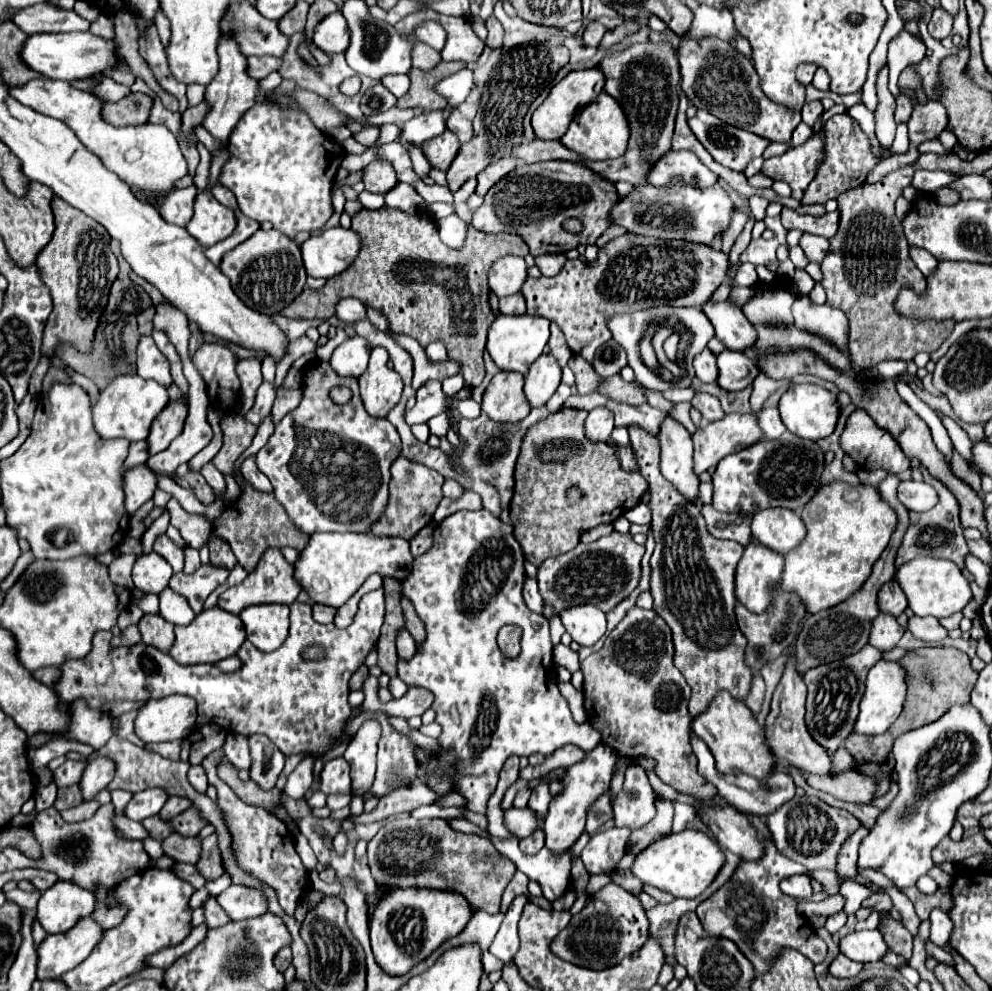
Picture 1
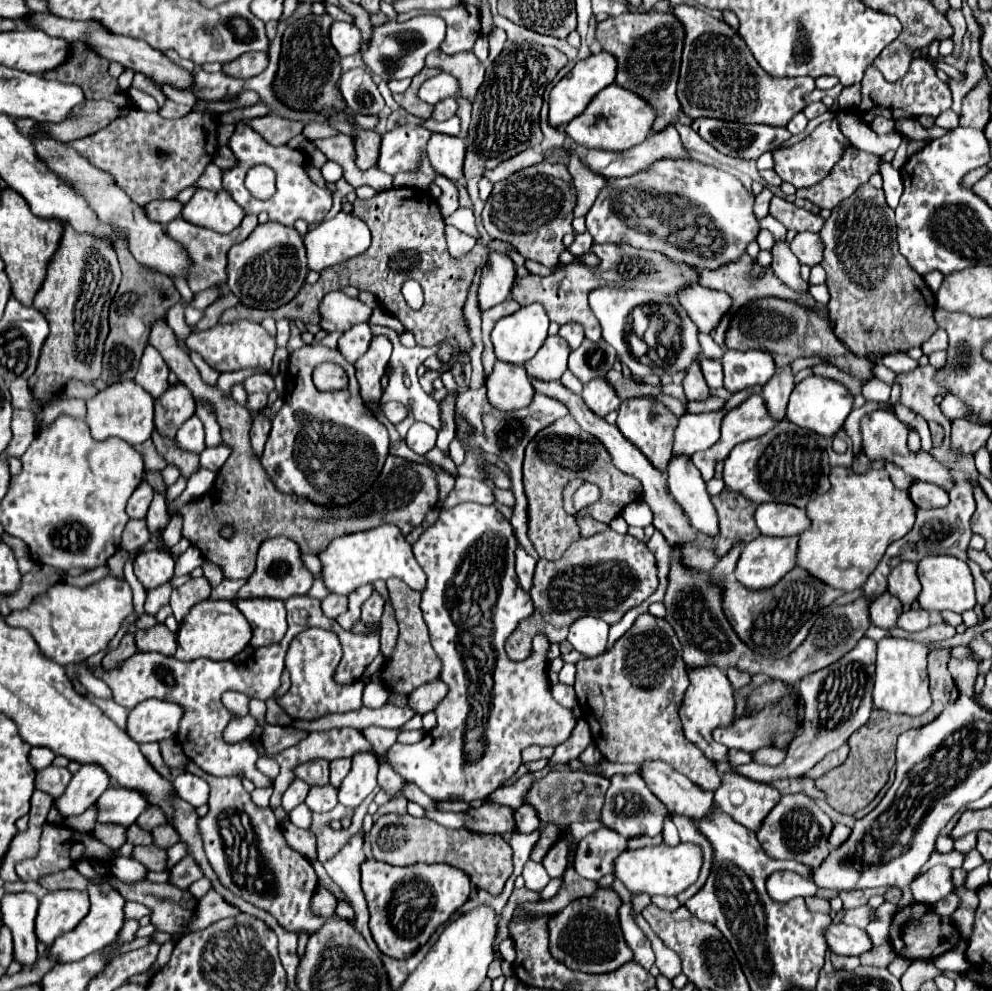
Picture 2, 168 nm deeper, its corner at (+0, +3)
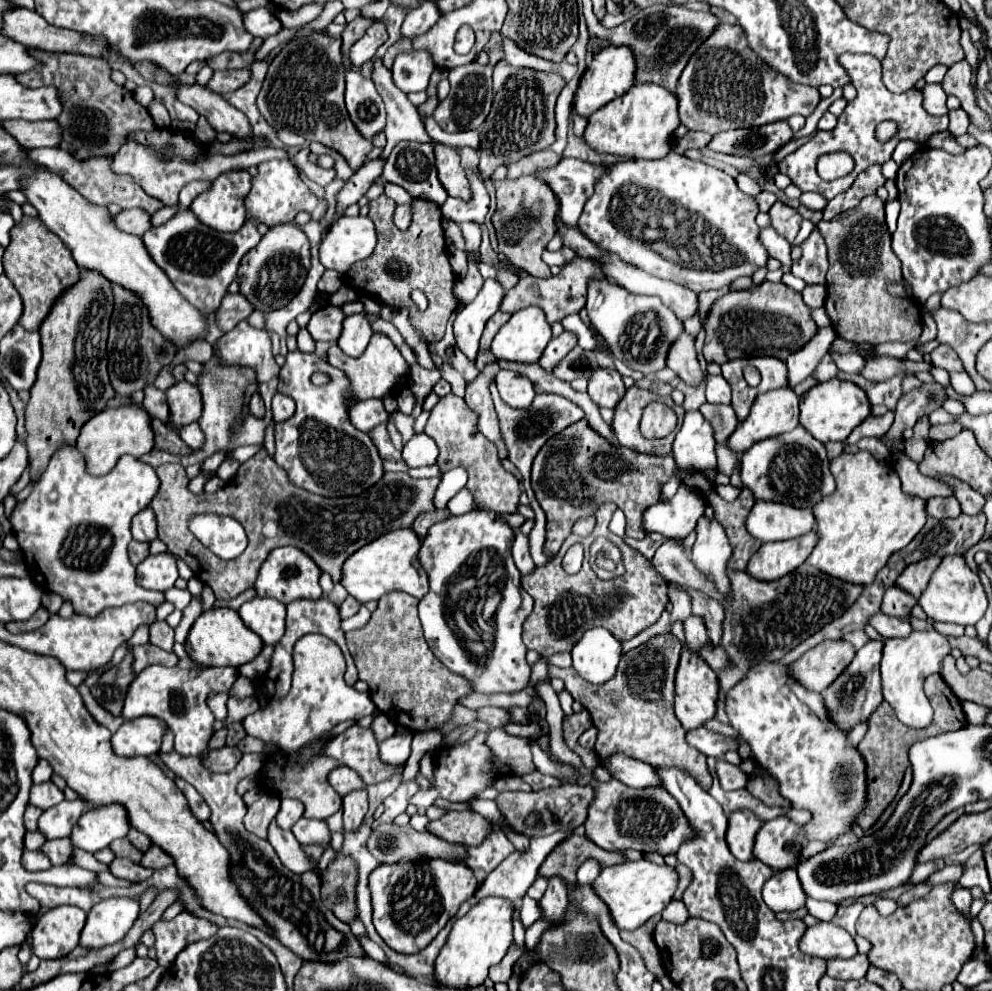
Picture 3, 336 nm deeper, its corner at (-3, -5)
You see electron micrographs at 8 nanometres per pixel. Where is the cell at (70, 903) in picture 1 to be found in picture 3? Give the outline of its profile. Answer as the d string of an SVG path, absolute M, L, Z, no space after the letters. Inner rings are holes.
M58 906L42 914L30 932L32 952L42 960L62 958L78 946L86 912L78 906Z

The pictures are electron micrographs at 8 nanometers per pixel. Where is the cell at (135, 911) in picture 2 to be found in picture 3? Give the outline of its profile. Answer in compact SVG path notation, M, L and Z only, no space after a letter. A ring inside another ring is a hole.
M182 912L172 920L158 920L152 930L156 934L156 950L158 950L158 964L168 968L174 958L192 942L210 938L218 932L218 924L198 918L190 912Z

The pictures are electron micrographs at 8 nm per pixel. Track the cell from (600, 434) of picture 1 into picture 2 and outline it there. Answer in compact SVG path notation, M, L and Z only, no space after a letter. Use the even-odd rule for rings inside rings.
M603 376L599 380L589 380L589 384L583 386L581 396L585 404L601 418L607 416L611 410L617 410L621 404L621 398L617 396L613 386Z

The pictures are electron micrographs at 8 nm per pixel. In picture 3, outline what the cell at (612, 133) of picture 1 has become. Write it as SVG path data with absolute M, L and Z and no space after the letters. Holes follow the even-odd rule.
M634 84L622 98L608 102L588 118L584 140L600 154L658 160L670 152L670 140L678 124L678 100L672 92L656 84Z

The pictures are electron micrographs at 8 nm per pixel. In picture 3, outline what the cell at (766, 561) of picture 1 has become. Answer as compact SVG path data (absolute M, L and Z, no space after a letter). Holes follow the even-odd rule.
M816 530L800 536L800 538L792 538L792 540L784 540L784 542L766 542L758 548L758 552L748 560L746 572L758 580L770 582L770 580L778 580L782 576L786 576L786 572L792 572L794 568L798 568L812 552L812 548L816 546Z

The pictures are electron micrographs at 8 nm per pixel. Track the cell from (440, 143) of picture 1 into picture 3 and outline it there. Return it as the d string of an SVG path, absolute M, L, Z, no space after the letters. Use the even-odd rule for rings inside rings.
M436 144L434 146L436 154L436 168L438 168L438 178L446 192L450 196L458 196L468 200L470 198L470 184L466 180L466 174L460 166L460 152L458 148Z

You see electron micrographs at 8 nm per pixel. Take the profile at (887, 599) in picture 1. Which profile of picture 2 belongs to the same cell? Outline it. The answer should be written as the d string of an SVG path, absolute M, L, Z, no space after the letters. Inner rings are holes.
M901 562L889 574L889 588L893 596L897 596L903 604L913 604L921 592L921 584L917 578L917 562Z

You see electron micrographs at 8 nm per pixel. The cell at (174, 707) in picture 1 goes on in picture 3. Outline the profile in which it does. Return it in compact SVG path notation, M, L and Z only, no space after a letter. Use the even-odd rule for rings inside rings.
M142 716L126 720L118 732L112 736L112 748L118 756L150 756L156 754L162 746L164 732L168 730L166 722L154 716Z

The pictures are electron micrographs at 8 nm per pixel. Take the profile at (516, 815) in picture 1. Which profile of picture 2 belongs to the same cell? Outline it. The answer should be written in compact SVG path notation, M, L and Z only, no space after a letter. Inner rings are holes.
M483 804L481 808L467 810L473 816L473 824L467 828L475 834L507 834L515 830L513 810L499 804Z

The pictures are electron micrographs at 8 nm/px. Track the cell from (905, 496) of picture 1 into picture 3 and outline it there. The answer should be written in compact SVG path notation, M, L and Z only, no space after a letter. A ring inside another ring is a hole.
M948 496L948 498L926 500L926 512L928 512L928 516L934 516L934 518L954 518L962 510L960 510L958 500L954 500L954 496Z

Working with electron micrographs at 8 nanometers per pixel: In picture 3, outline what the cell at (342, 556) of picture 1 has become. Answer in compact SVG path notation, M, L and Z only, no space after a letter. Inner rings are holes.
M392 530L376 538L374 542L362 546L344 562L340 584L346 588L350 596L354 596L362 604L370 600L380 600L390 590L402 590L420 600L428 594L428 576L418 562L418 548L420 540L412 530Z

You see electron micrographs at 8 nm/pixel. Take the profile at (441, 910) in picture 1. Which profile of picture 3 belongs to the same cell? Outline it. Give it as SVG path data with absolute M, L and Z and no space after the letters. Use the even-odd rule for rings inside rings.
M428 860L428 862L398 862L398 864L382 864L370 874L370 892L372 892L372 908L374 908L374 926L380 938L400 954L416 954L424 950L436 934L446 926L446 922L458 912L460 904L466 902L472 892L478 888L478 882L472 870L462 862L448 860Z

